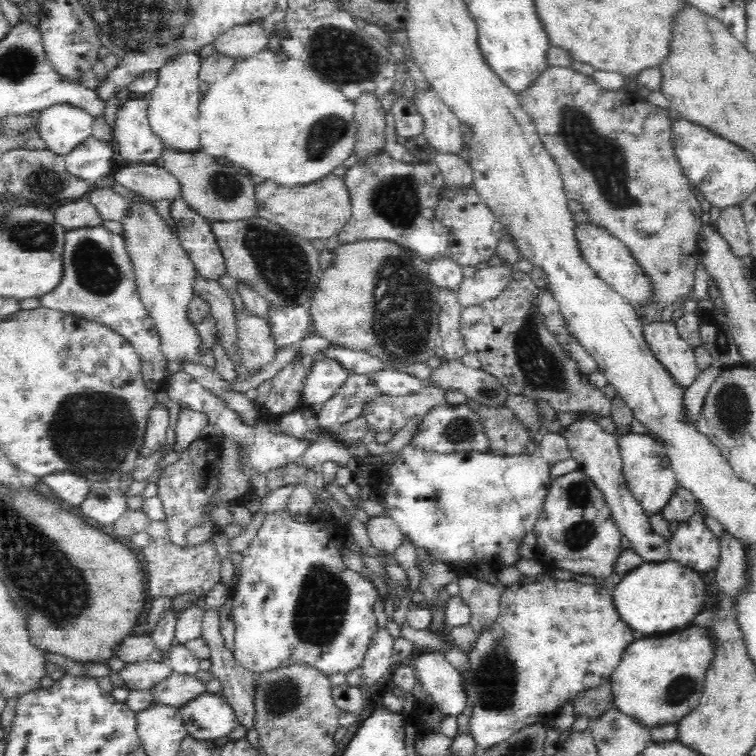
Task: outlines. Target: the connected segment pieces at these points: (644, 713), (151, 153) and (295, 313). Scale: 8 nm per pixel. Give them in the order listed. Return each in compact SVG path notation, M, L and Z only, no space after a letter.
M690 625L660 636L637 636L626 647L609 678L614 707L649 729L679 723L698 706L710 660L712 643L704 627Z
M128 95L121 110L116 113L113 127L118 154L122 156L121 168L134 165L154 166L163 156L163 144L150 128L147 119L147 100Z
M306 306L292 309L270 310L272 315L273 339L278 347L299 342L313 332L312 316Z

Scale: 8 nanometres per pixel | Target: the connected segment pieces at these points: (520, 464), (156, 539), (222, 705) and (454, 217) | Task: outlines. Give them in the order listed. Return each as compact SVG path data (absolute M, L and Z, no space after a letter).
M411 440L410 444L406 444L398 456L396 456L392 464L382 464L378 470L374 470L376 476L368 475L365 481L372 484L372 488L378 488L378 495L382 498L387 510L387 516L392 519L392 522L404 533L414 546L426 549L427 552L435 558L442 560L443 563L459 566L463 568L465 575L471 575L474 572L474 564L481 573L490 575L491 573L500 571L506 566L515 566L516 562L520 562L523 556L520 552L520 547L524 537L528 532L533 532L535 524L540 520L541 508L544 502L546 493L551 482L551 475L549 474L549 464L544 461L539 453L531 456L526 454L518 455L498 455L494 451L457 451L449 454L436 454L428 448L420 447L415 440Z
M167 516L164 520L154 520L147 526L152 535L151 543L141 548L140 555L144 564L147 564L148 591L153 599L156 596L172 596L191 592L198 597L205 595L212 586L220 581L220 556L212 538L206 538L200 544L178 546L171 541Z
M204 693L188 704L175 707L184 721L187 734L199 741L214 741L216 738L226 736L236 728L236 717L232 707L224 700L224 697Z
M446 188L443 200L436 207L436 218L448 230L449 258L461 267L476 266L496 256L496 246L502 238L500 227L493 221L490 209L480 201L478 193L472 189L452 191Z

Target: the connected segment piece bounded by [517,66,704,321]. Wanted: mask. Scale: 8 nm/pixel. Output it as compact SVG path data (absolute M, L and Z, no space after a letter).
M549 66L540 76L530 85L530 88L523 93L517 95L520 105L528 113L537 128L539 137L545 146L545 149L555 158L556 164L560 167L563 174L564 190L568 198L577 200L582 204L583 211L588 214L589 223L598 227L603 227L610 234L618 237L630 250L632 256L640 263L640 266L651 275L655 283L655 293L658 294L660 300L660 308L640 309L639 314L646 321L654 321L660 318L660 314L668 305L677 301L679 297L691 295L694 286L694 271L696 270L697 256L700 255L699 234L702 227L702 208L700 202L694 195L692 185L688 179L682 174L680 165L676 162L676 157L672 154L672 143L669 140L669 123L671 122L672 113L660 106L654 106L647 101L634 102L630 94L626 94L624 88L604 88L595 81L593 75L586 75L568 66Z

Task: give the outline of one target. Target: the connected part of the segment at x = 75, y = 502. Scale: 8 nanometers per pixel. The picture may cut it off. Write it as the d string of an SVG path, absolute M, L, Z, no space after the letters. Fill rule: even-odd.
M68 472L47 474L44 482L60 500L72 506L80 506L91 491L88 481Z

